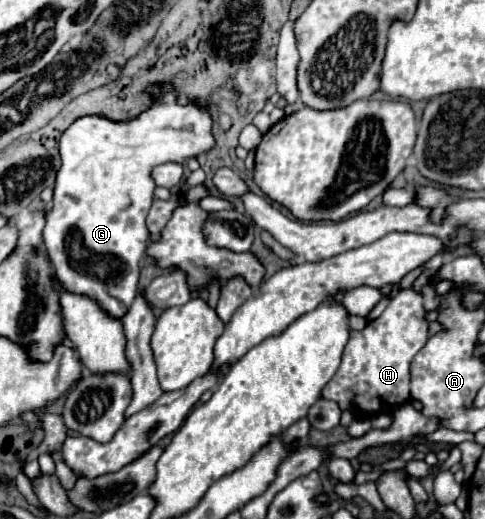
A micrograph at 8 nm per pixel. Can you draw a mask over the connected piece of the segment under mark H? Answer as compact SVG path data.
M411 288L399 290L377 320L369 322L361 332L351 332L343 362L323 388L323 398L335 400L341 410L357 408L369 416L393 412L397 406L409 402L409 364L427 338L423 296Z

